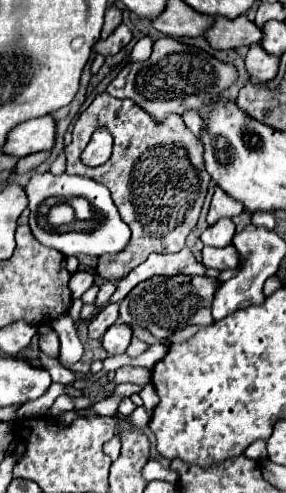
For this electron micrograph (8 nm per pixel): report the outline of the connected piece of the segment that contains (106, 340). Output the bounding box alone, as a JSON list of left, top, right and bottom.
[102,323,132,355]

